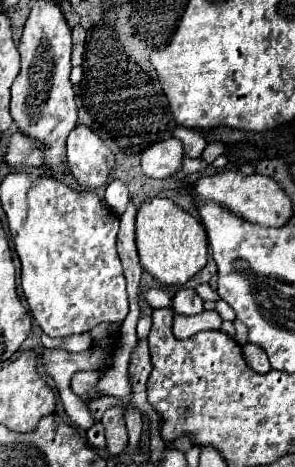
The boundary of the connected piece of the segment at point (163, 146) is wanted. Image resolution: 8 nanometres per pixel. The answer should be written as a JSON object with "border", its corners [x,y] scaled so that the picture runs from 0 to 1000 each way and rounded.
{"border":[[[597,293],[542,298],[475,328],[481,366],[515,383],[563,383],[617,358],[617,332],[617,306]]]}

